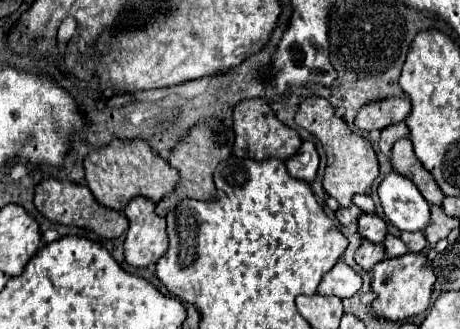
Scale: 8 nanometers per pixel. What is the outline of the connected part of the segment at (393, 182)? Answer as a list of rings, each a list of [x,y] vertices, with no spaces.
[[[391,172],[377,188],[385,218],[399,230],[415,232],[429,224],[429,204],[407,176]]]

